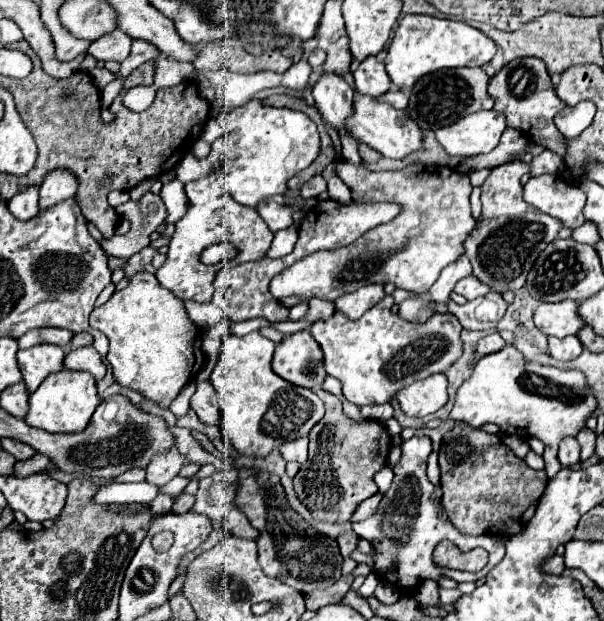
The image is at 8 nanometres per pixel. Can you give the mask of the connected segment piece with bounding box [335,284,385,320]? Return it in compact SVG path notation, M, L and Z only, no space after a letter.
M369 284L369 286L363 286L363 288L359 288L359 290L351 292L351 294L345 294L339 300L335 300L335 312L343 312L347 318L357 320L371 306L375 306L383 296L385 296L383 286Z

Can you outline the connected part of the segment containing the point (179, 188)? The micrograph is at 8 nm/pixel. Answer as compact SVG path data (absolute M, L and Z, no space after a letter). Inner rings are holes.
M171 180L163 184L159 196L165 200L163 204L167 208L167 224L175 224L187 212L187 196L183 190L183 182Z

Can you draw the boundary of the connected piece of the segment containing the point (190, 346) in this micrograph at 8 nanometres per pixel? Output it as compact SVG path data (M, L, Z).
M141 272L129 278L129 284L121 292L115 292L109 298L109 302L91 312L89 324L91 328L101 330L109 338L107 362L113 368L115 382L139 392L145 400L151 400L163 408L169 408L171 402L177 398L177 394L181 392L181 388L191 380L195 380L195 376L203 368L205 354L201 350L199 328L189 320L183 302L175 298L167 288L163 288L159 280L149 272Z

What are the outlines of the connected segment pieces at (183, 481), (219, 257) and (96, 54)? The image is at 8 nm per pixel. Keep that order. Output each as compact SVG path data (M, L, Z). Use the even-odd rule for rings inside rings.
M176 476L175 478L173 478L173 480L171 480L164 486L160 487L161 490L159 494L178 496L179 494L182 493L182 491L185 489L190 480L191 477L186 478L186 477Z
M213 244L211 248L205 248L201 254L203 264L219 264L227 262L237 254L237 250L231 244Z
M115 30L99 40L95 40L91 46L89 46L89 54L97 60L97 62L109 62L109 60L115 60L115 62L123 62L127 56L129 56L129 48L131 48L131 38L125 36L125 32L121 30Z

